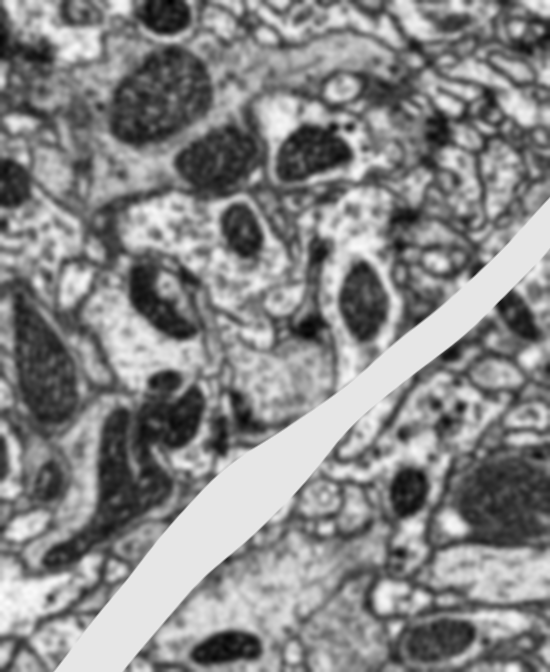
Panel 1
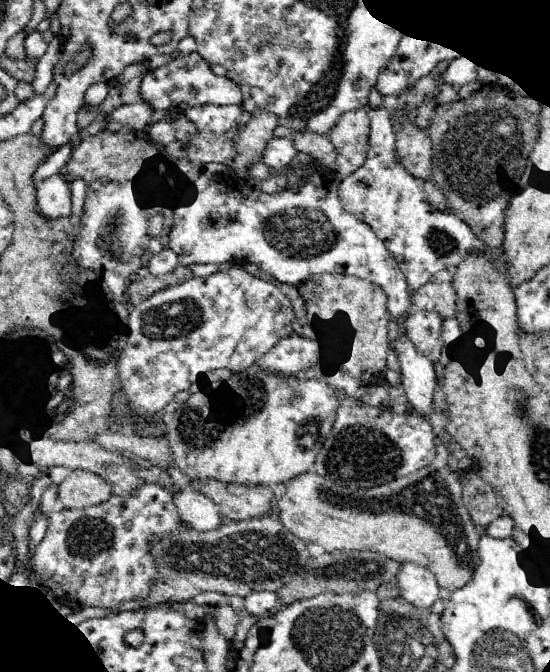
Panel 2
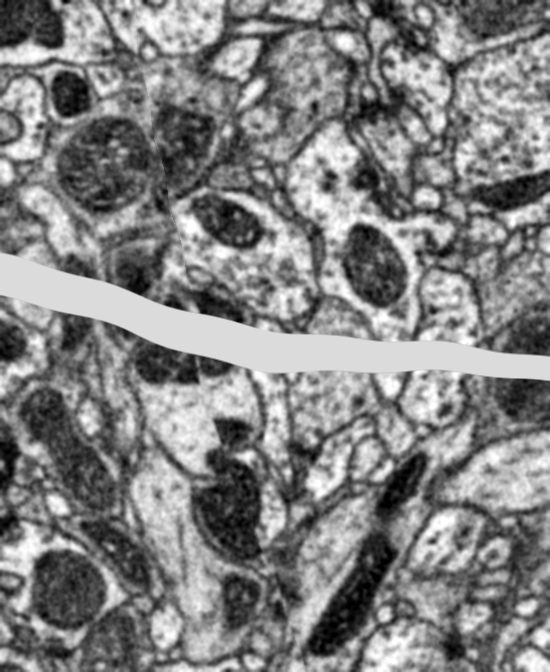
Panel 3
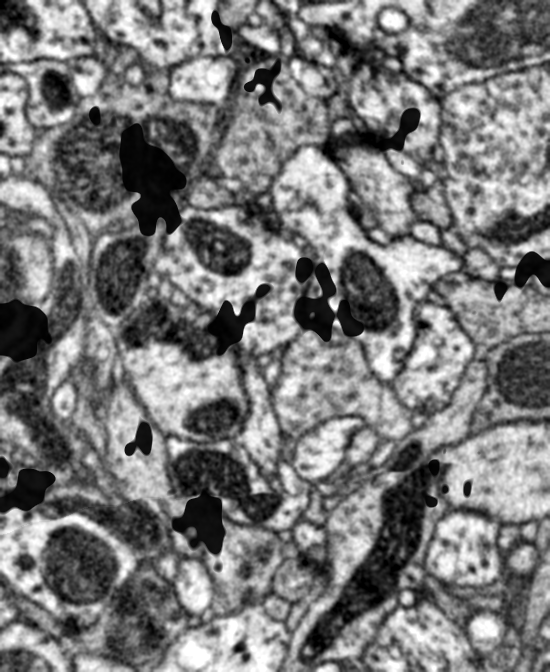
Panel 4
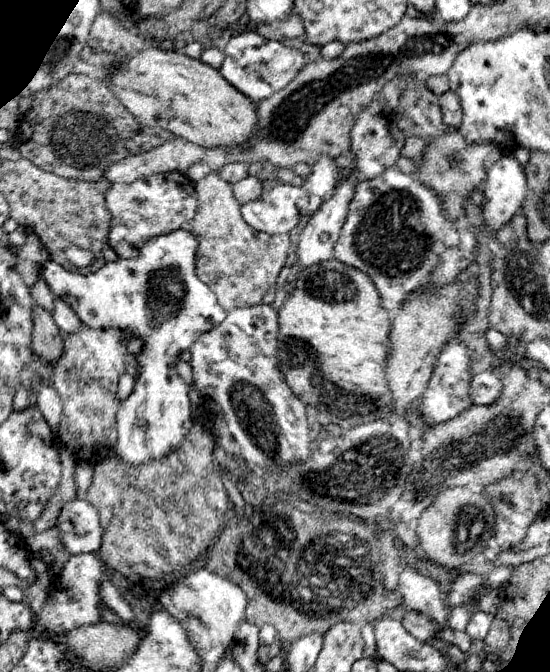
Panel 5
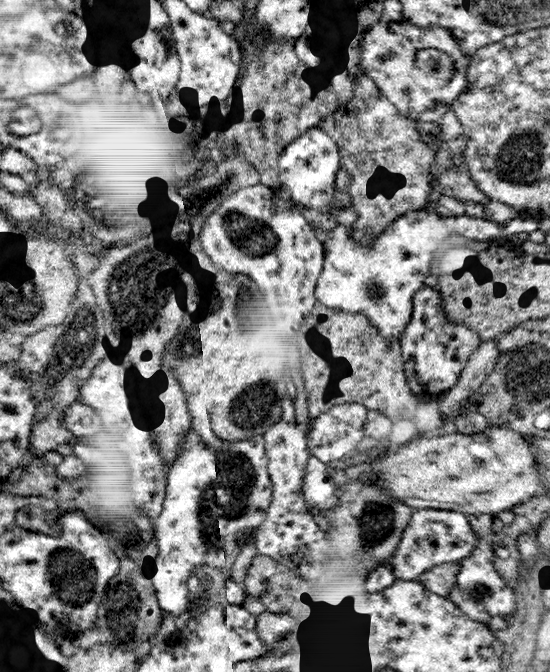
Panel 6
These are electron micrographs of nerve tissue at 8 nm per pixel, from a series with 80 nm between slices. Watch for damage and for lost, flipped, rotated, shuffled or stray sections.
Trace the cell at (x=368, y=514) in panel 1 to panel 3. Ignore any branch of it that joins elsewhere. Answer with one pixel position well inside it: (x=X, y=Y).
(x=335, y=388)

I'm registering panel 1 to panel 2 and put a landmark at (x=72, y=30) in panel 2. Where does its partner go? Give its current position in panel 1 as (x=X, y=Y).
(x=538, y=57)

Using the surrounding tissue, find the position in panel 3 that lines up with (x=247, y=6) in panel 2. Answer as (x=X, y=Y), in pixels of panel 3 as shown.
(x=517, y=97)

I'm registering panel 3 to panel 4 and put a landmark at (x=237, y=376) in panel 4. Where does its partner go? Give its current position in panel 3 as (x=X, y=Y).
(x=258, y=386)

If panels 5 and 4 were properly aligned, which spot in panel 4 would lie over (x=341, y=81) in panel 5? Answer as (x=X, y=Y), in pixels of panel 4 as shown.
(x=378, y=569)

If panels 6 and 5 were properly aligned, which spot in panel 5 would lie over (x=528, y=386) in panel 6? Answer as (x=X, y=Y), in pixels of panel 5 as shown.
(x=92, y=132)

